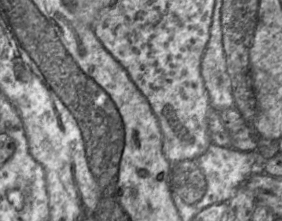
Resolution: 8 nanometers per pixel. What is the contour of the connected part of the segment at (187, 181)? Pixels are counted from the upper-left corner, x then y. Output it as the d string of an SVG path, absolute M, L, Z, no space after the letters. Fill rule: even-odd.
M183 160L171 167L172 191L187 204L195 205L204 195L206 180L196 161Z

